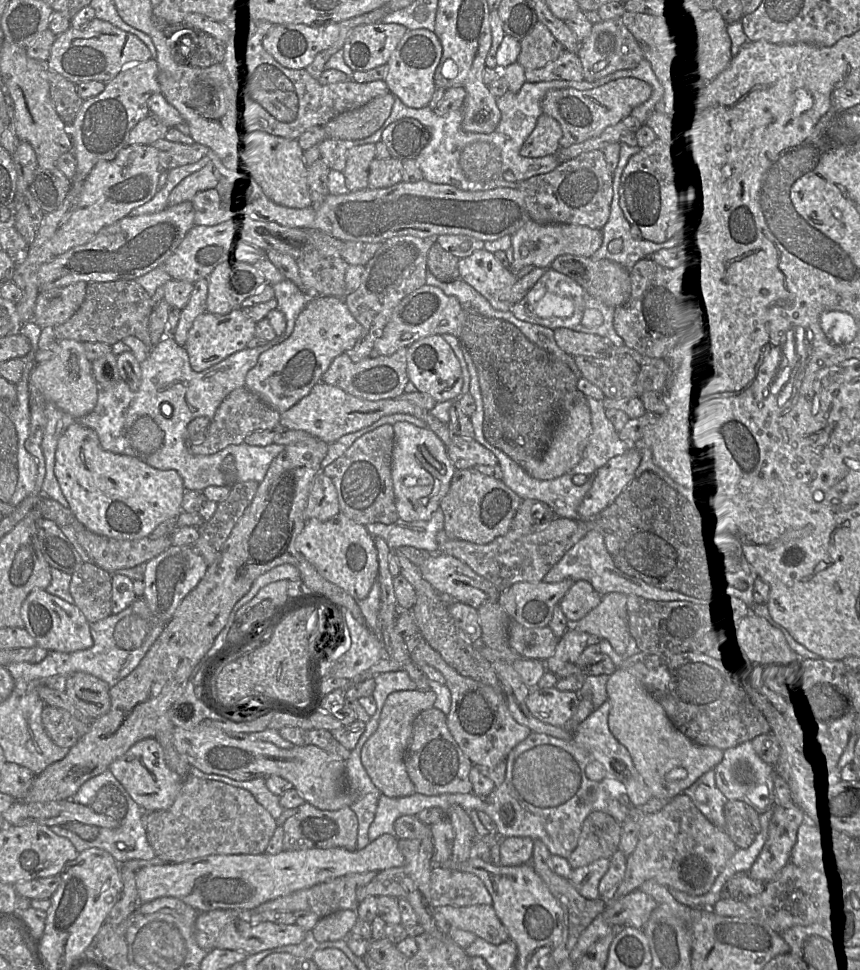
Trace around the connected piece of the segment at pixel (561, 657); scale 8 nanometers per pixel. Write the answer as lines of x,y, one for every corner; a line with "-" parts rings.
570,627
558,640
553,655
544,661
546,670
555,674
566,664
576,663
583,650
587,646
597,644
598,641
598,637

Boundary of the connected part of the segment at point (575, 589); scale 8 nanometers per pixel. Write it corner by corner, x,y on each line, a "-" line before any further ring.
585,580
575,581
559,602
559,606
570,624
581,620
601,601
600,595

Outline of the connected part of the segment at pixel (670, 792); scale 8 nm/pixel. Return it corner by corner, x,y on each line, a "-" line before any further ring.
617,667
608,676
606,692
610,703
609,730
629,752
652,797
670,800
721,761
723,750
697,744
676,729
663,707
630,672

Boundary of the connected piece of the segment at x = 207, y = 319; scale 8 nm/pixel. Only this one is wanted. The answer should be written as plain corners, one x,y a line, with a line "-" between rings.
242,308
228,314
203,312
194,320
185,343
190,365
195,372
202,372
221,362
228,356
247,348
248,342
255,337
257,322
247,316

